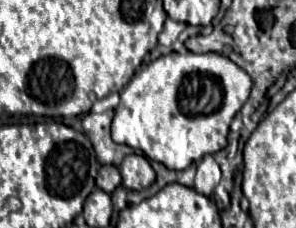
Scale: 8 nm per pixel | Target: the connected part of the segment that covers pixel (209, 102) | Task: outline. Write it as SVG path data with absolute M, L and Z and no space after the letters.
M169 53L151 61L145 69L137 71L135 77L119 91L121 101L115 107L111 135L115 143L129 145L141 151L145 157L163 163L167 169L187 169L193 161L203 155L221 151L227 145L229 123L243 107L251 93L247 73L237 67L229 57L219 53Z

